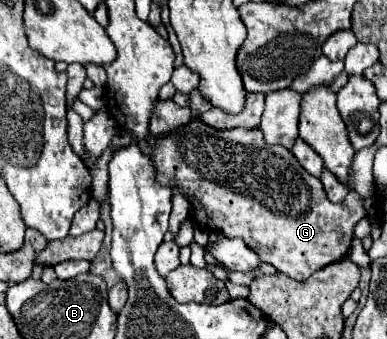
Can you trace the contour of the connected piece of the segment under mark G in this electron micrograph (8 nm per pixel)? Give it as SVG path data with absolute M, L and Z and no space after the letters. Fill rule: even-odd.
M192 120L184 128L154 140L152 148L158 180L162 184L170 184L190 200L192 220L198 226L204 230L218 228L230 238L240 236L262 262L272 264L278 272L294 280L308 280L312 272L342 260L342 254L348 254L350 250L354 224L368 214L366 208L362 210L364 200L356 192L350 192L346 200L332 204L326 198L322 182L316 176L310 176L290 150L266 144L260 130L214 130L200 120Z

